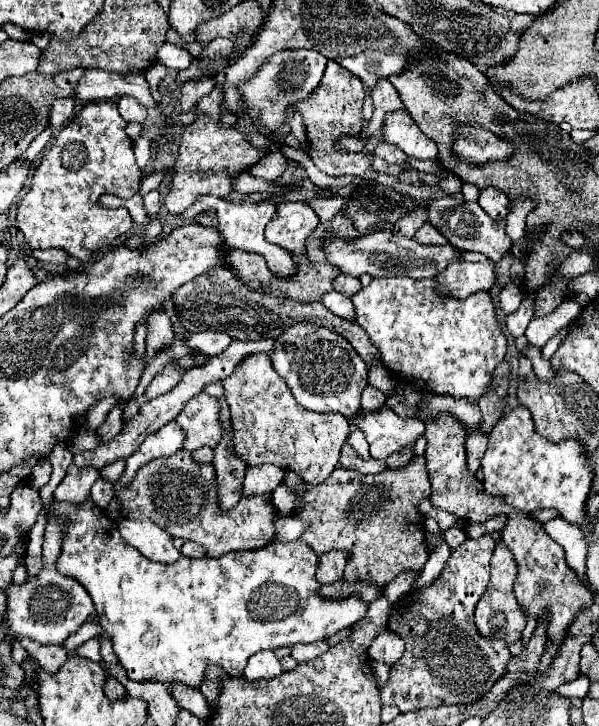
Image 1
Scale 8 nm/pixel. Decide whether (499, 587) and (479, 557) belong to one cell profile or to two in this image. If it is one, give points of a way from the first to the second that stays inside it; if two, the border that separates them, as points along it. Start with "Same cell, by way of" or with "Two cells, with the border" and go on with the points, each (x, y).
Two cells, with the border (497, 543), (490, 562), (490, 581), (484, 594), (478, 600), (478, 604), (476, 604), (474, 618)

